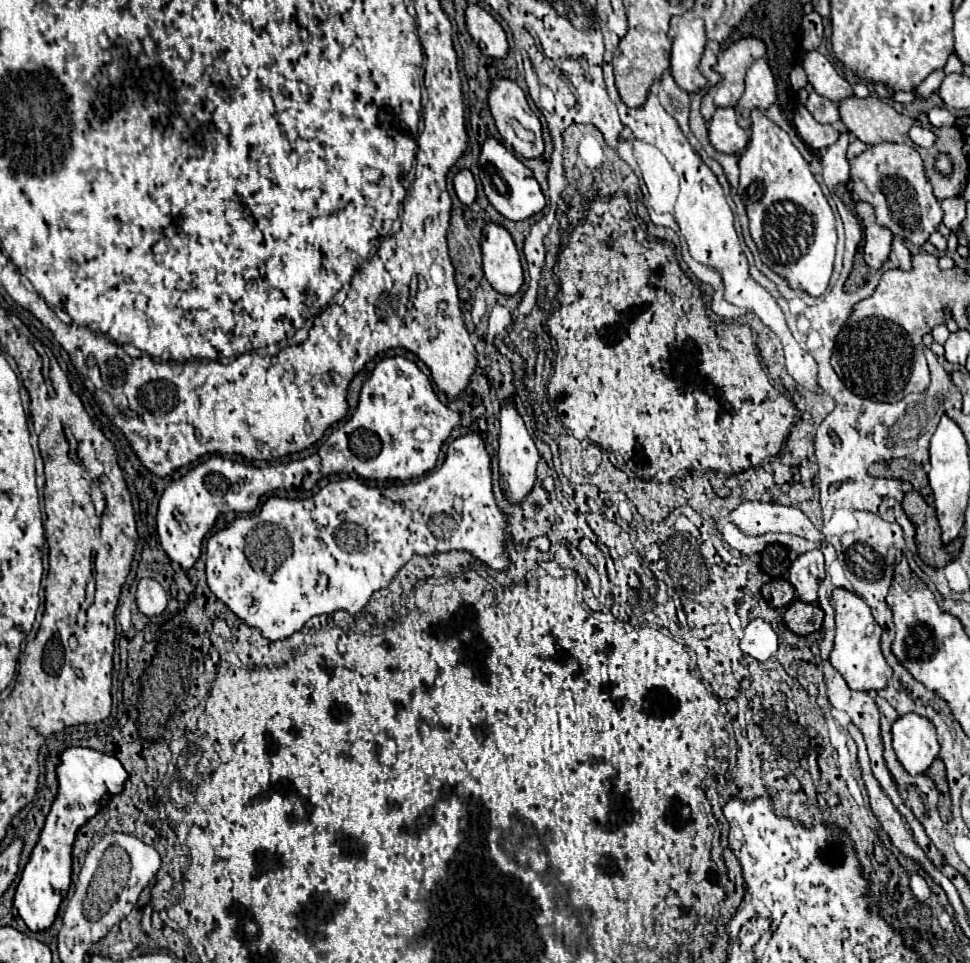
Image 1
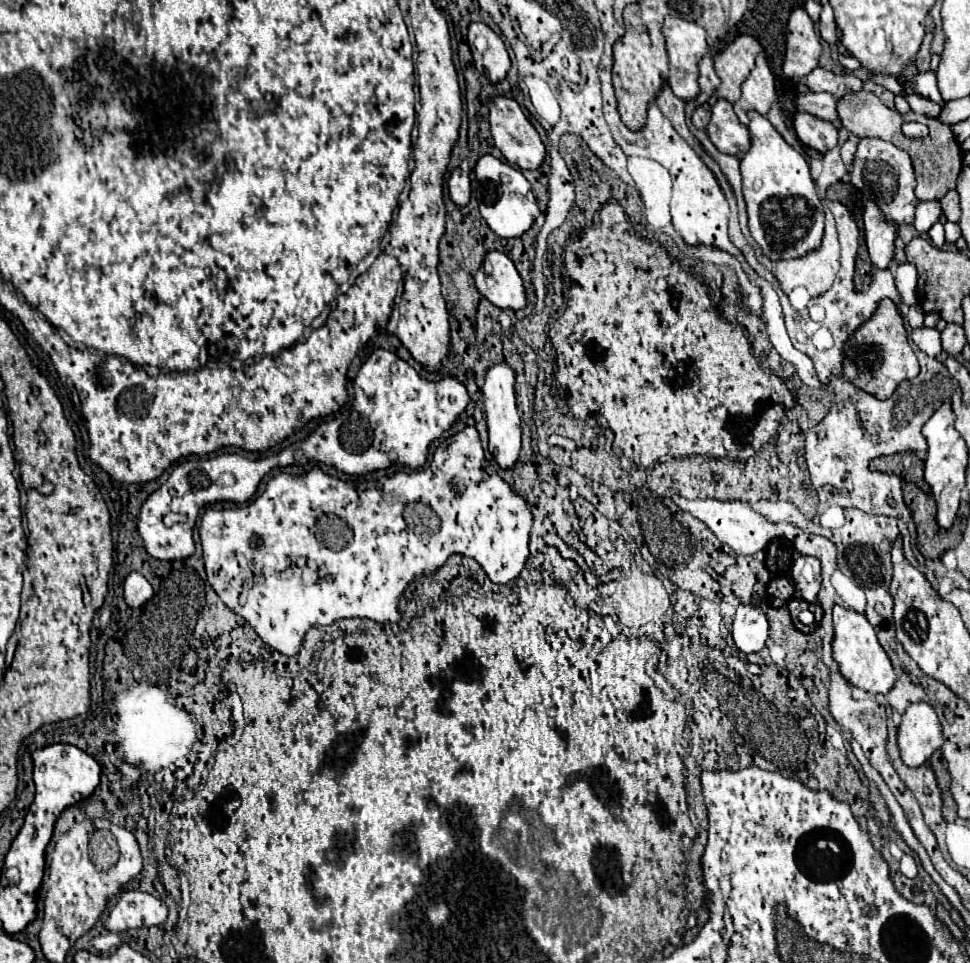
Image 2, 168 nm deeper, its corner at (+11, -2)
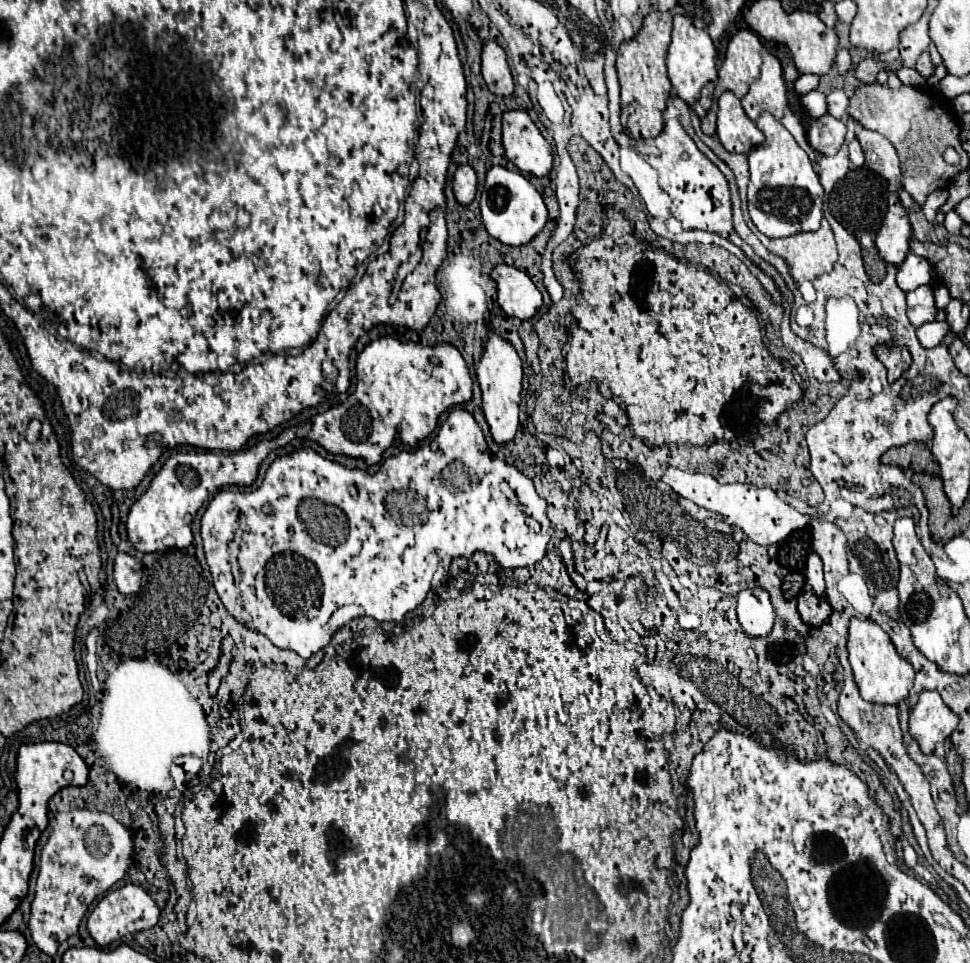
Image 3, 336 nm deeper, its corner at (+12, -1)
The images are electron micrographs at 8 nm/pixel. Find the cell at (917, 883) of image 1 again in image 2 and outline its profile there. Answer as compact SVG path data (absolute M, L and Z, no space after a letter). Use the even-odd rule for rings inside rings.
M903 855L901 857L901 861L899 861L899 871L905 875L905 877L909 877L909 879L913 879L915 875L917 875L917 863L915 863L915 859L913 859L913 855Z

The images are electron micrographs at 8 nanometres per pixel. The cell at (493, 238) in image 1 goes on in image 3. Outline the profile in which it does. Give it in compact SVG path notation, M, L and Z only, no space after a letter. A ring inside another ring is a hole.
M498 264L490 276L498 288L498 304L508 316L528 320L542 306L542 294L526 272L508 264Z

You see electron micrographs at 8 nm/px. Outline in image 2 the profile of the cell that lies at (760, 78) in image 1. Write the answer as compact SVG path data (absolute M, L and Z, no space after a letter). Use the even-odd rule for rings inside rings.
M763 53L757 57L755 69L745 79L741 89L743 89L743 95L735 103L735 113L743 125L749 123L749 117L747 117L749 111L757 111L757 113L765 115L771 109L771 105L777 101L775 75Z

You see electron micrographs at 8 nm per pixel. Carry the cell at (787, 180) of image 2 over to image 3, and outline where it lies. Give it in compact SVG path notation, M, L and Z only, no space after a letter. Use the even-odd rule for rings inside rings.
M762 112L760 118L756 120L756 126L764 132L766 140L748 154L748 162L750 162L748 212L750 212L752 222L768 238L786 238L786 236L792 236L792 234L800 234L800 232L816 232L818 226L820 226L820 220L822 220L824 188L820 186L818 174L814 172L806 152L794 142L792 134L772 114Z

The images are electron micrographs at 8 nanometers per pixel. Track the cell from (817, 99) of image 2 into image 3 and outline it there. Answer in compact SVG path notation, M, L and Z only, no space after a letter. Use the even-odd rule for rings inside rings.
M834 90L826 96L828 102L828 114L832 114L838 120L846 120L846 108L848 108L848 96L842 90Z

